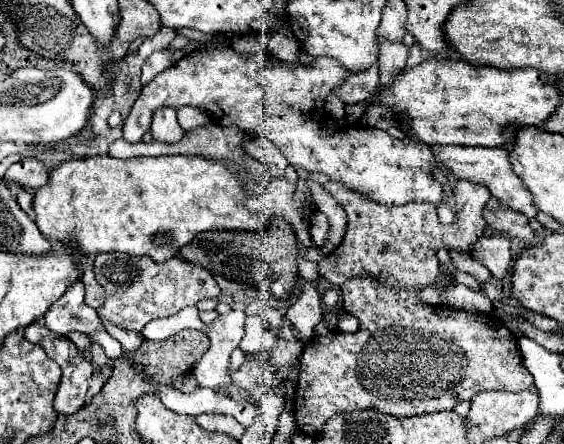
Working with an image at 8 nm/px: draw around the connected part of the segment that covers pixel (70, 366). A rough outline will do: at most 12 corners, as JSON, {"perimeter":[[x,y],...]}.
{"perimeter":[[36,323],[24,337],[62,367],[54,409],[86,403],[92,363],[68,339]]}

